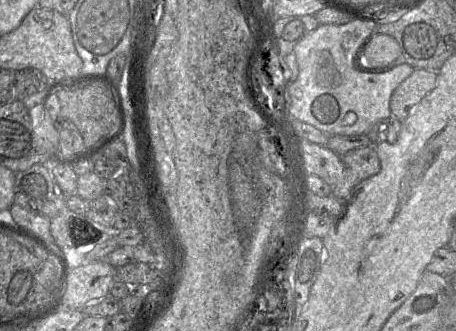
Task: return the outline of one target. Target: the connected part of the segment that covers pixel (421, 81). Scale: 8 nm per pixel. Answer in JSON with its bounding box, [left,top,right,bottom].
[391,69,437,121]

